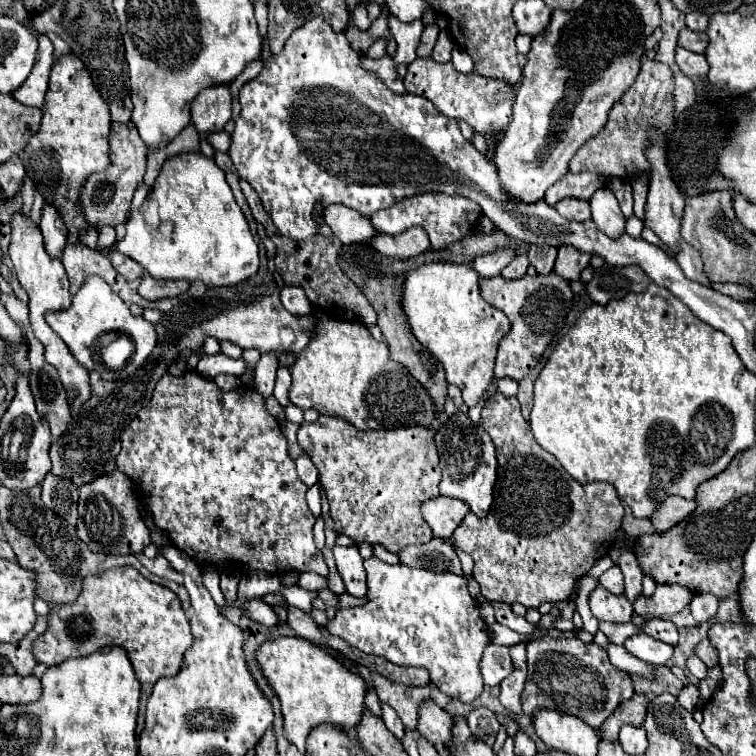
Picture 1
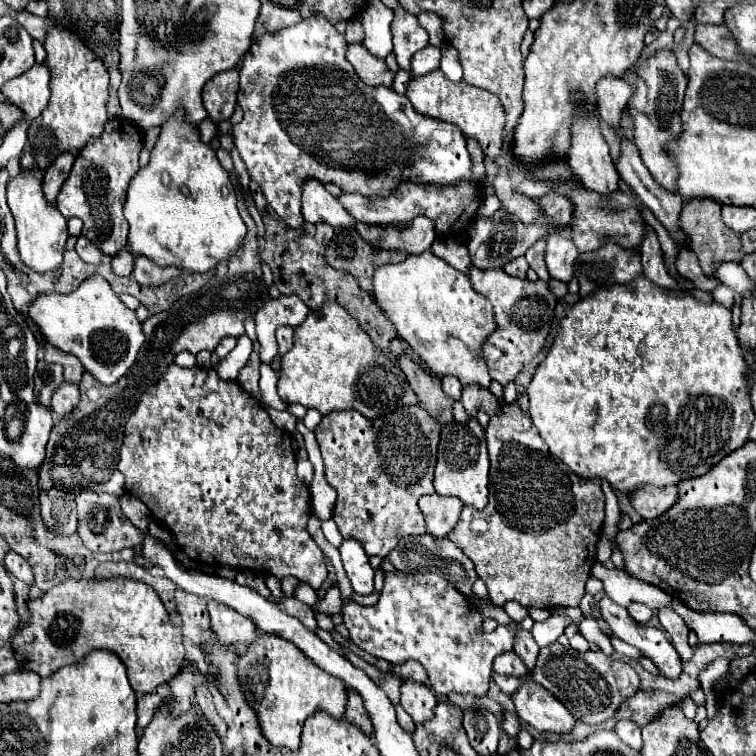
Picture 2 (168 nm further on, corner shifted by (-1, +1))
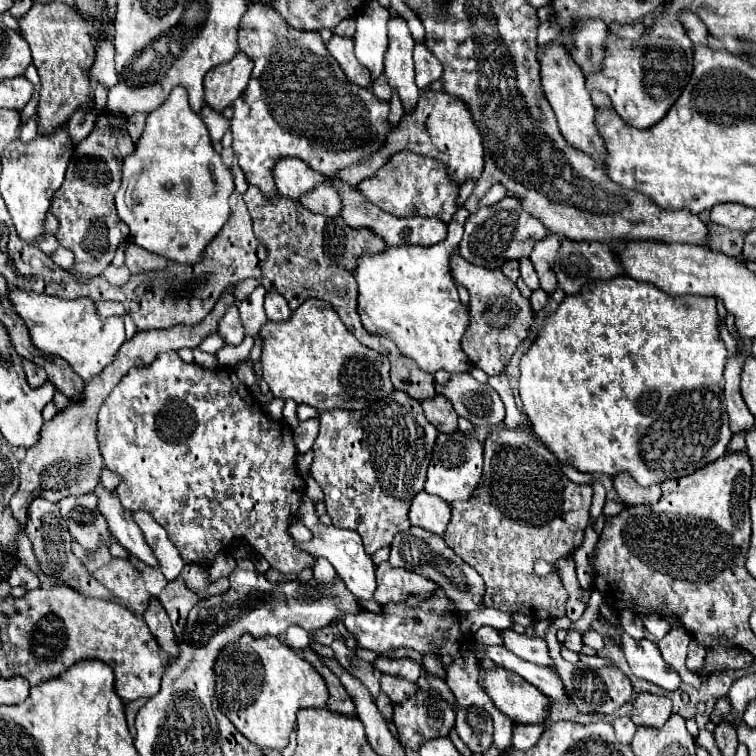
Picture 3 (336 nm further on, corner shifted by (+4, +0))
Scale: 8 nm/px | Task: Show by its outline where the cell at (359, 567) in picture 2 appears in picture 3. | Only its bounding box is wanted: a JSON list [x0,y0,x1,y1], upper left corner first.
[295,496,376,600]

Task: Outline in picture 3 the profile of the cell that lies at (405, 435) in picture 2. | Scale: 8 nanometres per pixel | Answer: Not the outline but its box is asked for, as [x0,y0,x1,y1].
[310,390,438,554]

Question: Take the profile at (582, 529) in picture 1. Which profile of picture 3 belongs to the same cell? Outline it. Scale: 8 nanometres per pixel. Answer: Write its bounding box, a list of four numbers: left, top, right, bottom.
[444,428,592,620]

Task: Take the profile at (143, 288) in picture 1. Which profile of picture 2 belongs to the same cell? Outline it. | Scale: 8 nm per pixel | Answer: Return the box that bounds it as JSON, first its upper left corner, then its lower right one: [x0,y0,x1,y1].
[133,257,181,287]

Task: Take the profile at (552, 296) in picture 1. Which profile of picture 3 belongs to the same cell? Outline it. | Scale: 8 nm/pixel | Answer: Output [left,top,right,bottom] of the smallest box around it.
[450,256,534,376]

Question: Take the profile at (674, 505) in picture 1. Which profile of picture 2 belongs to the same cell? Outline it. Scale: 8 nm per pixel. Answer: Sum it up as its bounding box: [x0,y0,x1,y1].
[631,485,679,519]

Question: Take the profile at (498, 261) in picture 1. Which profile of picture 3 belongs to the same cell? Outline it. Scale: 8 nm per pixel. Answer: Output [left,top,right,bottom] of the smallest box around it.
[458,196,548,268]

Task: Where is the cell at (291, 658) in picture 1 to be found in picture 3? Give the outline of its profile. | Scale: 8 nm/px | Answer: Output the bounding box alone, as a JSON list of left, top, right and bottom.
[214,634,328,748]

